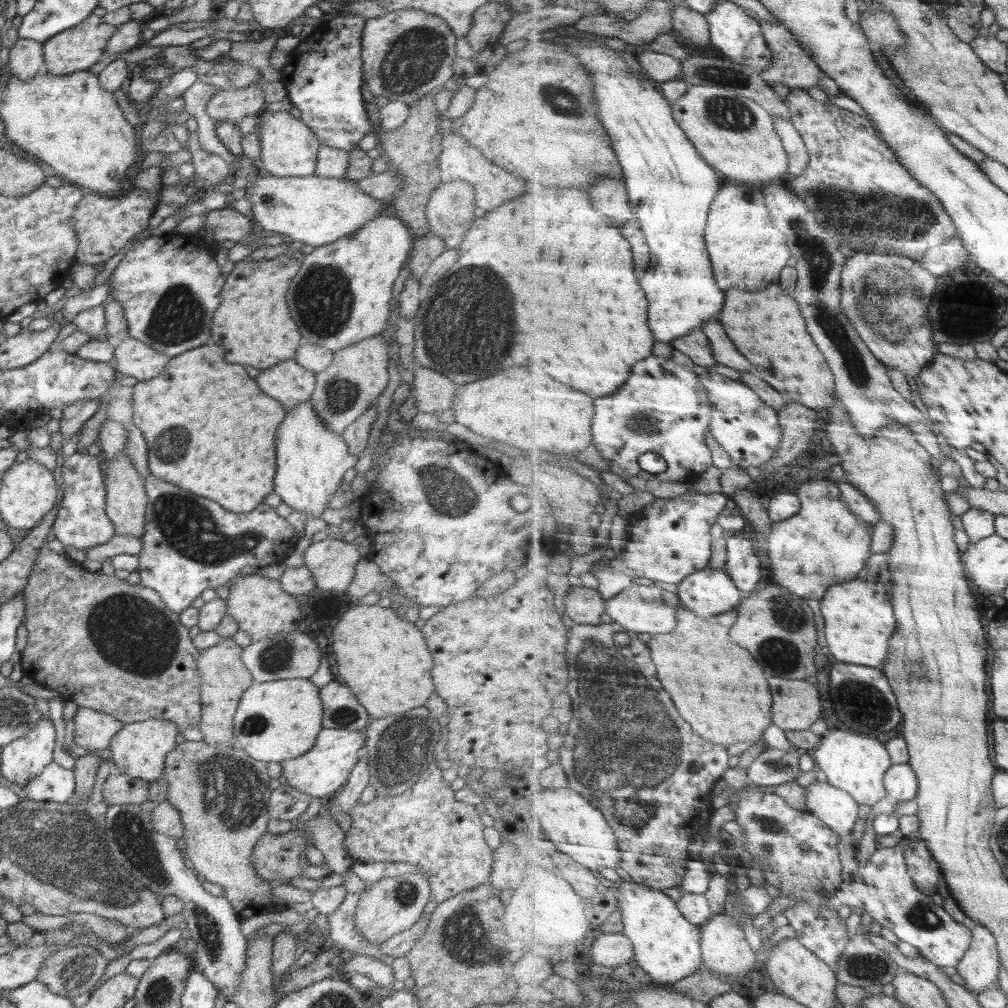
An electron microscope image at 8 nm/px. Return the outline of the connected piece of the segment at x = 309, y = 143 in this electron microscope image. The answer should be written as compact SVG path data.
M286 109L271 113L263 111L257 119L260 130L259 170L278 178L290 176L312 176L316 172L317 155L321 146L312 129Z

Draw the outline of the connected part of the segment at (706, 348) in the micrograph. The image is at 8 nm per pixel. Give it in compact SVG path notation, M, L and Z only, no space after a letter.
M704 329L692 330L671 343L700 366L713 370L713 367L720 363L716 360L714 347Z

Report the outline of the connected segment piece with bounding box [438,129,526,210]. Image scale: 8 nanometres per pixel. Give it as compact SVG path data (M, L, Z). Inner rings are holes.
M448 129L448 131L442 130L441 154L439 155L438 166L441 182L464 180L468 184L472 184L472 188L476 192L476 206L480 206L484 210L492 210L492 208L504 204L506 200L512 200L512 198L526 192L526 182L522 178L516 178L514 174L510 174L504 168L486 160L474 146L470 146L462 136L451 132L451 129Z

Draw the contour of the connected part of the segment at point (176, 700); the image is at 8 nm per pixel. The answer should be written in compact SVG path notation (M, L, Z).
M44 544L29 574L28 584L23 588L23 599L25 610L22 624L28 630L28 644L20 654L17 654L16 660L22 664L22 671L26 677L34 680L40 686L55 690L66 702L73 701L80 707L101 710L125 724L148 719L169 720L179 728L192 728L199 724L201 719L200 686L202 684L202 675L198 671L200 654L194 647L193 639L190 638L189 629L180 623L179 616L164 604L155 590L141 584L132 585L127 580L120 580L116 575L104 575L100 569L90 571L83 564L70 559L67 554L58 555L47 544Z

